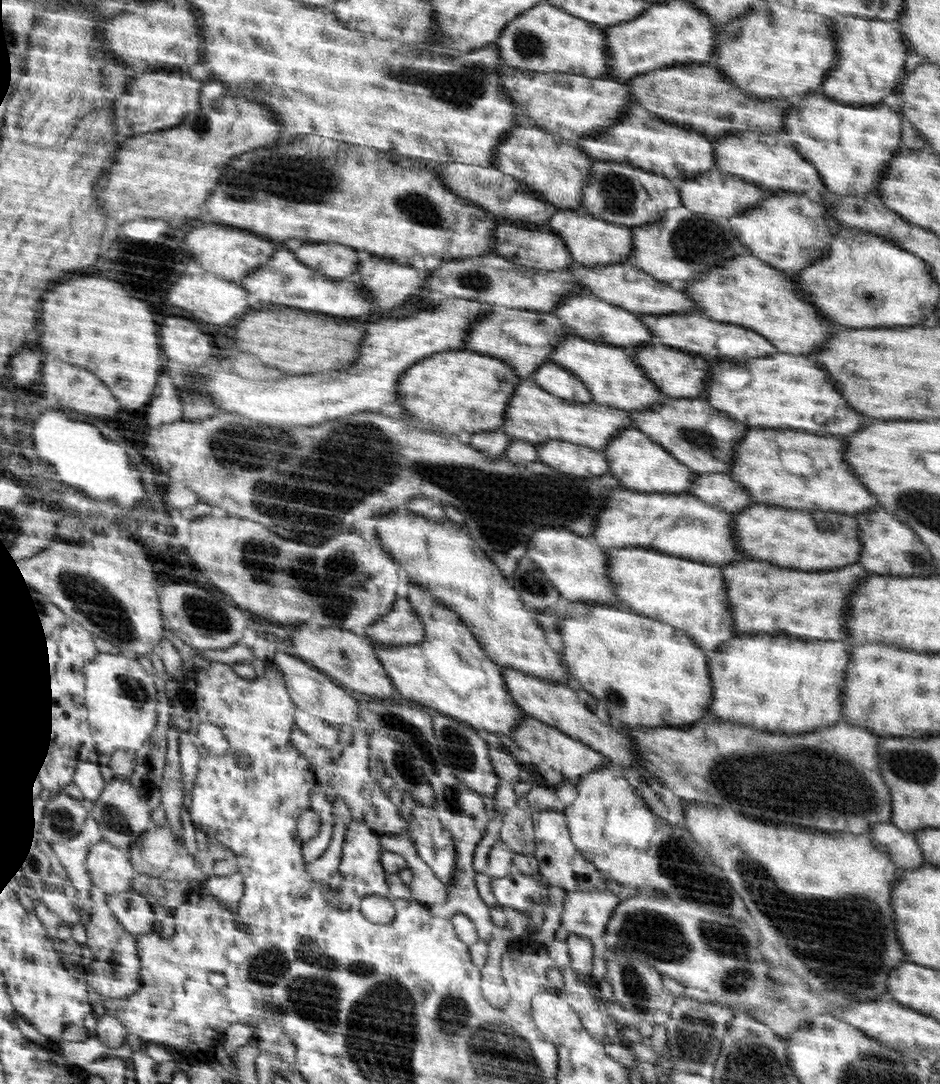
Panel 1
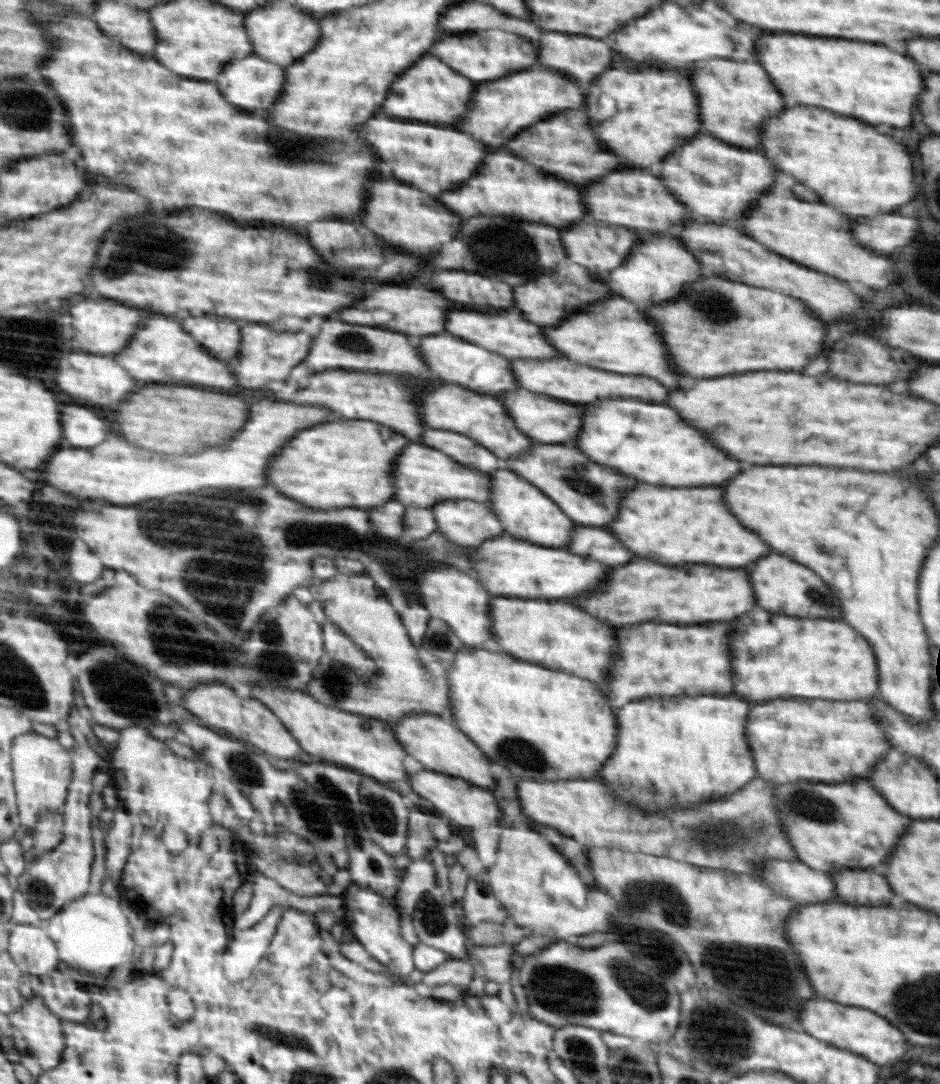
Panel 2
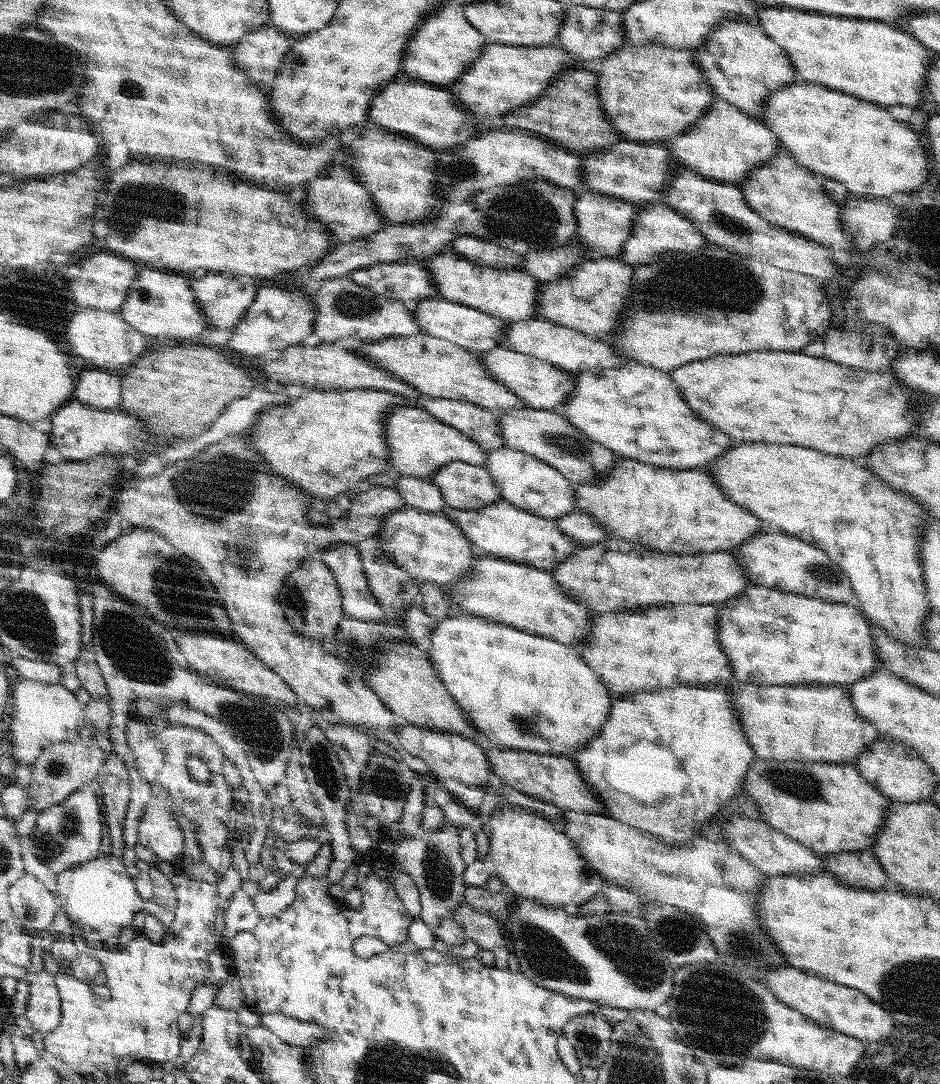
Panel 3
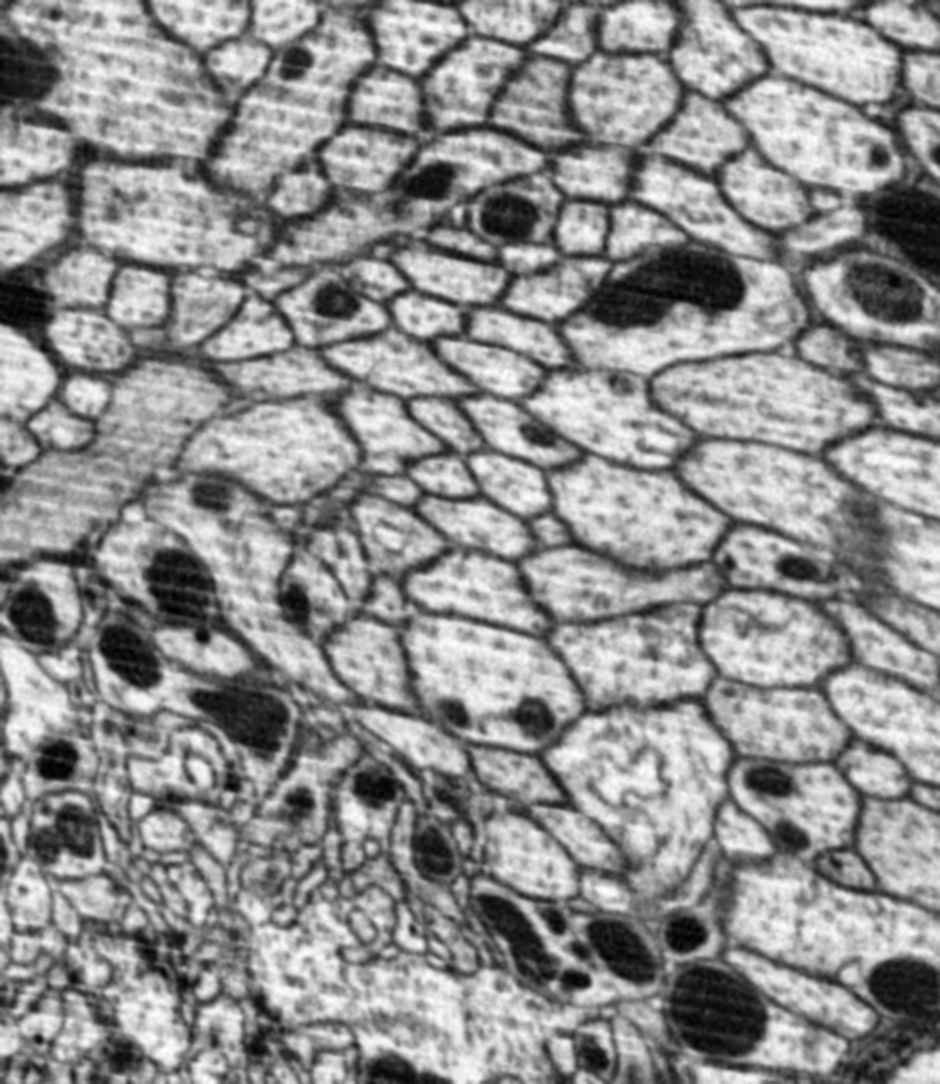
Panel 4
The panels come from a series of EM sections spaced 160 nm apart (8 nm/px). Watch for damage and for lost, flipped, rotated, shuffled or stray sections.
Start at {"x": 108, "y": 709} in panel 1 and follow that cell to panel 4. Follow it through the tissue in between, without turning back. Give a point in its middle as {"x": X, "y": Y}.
{"x": 39, "y": 707}

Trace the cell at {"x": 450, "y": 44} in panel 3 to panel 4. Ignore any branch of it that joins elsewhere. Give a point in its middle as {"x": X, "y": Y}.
{"x": 412, "y": 35}

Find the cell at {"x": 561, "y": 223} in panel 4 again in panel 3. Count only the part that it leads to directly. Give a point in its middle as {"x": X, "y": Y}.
{"x": 605, "y": 224}

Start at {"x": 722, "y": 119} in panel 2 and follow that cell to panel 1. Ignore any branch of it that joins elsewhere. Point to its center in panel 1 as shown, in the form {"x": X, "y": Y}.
{"x": 872, "y": 53}

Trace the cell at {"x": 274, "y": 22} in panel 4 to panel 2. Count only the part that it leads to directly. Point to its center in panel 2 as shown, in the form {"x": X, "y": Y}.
{"x": 282, "y": 33}

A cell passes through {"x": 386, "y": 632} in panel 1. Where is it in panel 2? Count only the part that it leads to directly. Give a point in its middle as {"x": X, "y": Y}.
{"x": 402, "y": 688}

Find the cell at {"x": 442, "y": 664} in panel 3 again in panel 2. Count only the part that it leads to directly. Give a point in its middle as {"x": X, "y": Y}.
{"x": 542, "y": 724}

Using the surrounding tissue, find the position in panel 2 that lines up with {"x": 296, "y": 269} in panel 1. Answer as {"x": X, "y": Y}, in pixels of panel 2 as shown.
{"x": 202, "y": 342}

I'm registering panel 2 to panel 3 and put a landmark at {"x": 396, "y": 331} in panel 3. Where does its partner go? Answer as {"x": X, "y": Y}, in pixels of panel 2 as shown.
{"x": 369, "y": 365}

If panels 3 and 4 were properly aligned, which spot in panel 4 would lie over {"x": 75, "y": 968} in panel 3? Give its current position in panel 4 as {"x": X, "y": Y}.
{"x": 75, "y": 968}

